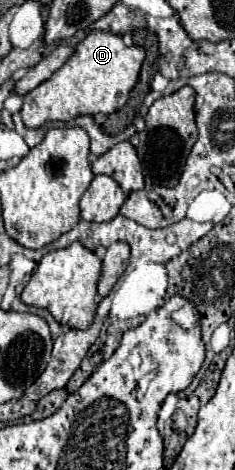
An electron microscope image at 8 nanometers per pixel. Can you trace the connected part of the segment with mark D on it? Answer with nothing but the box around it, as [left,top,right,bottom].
[20,30,144,128]

